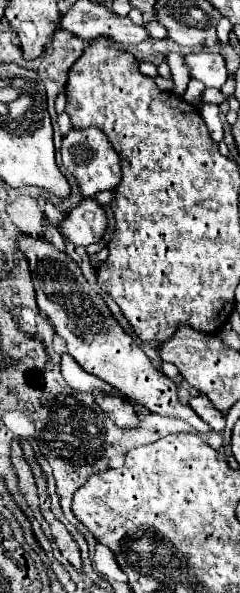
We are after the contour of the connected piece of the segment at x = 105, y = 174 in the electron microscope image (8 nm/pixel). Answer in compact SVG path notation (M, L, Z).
M89 126L89 128L81 128L81 130L73 128L63 138L61 158L63 158L63 166L69 168L69 172L77 178L81 192L87 198L93 198L101 190L113 190L121 182L121 158L117 154L117 150L111 146L107 134L97 126Z

